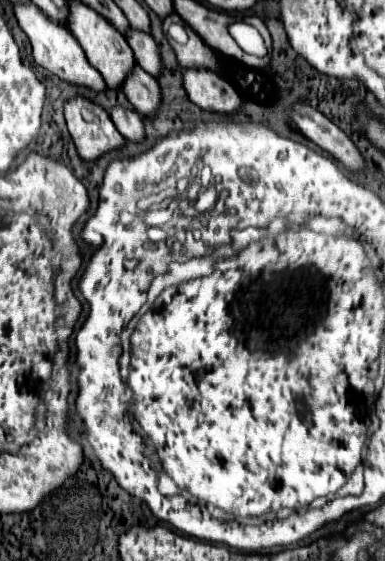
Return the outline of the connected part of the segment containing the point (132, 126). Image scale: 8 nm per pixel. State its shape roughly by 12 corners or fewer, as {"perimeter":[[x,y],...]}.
{"perimeter":[[112,107],[110,117],[128,141],[142,141],[142,119],[126,107]]}

